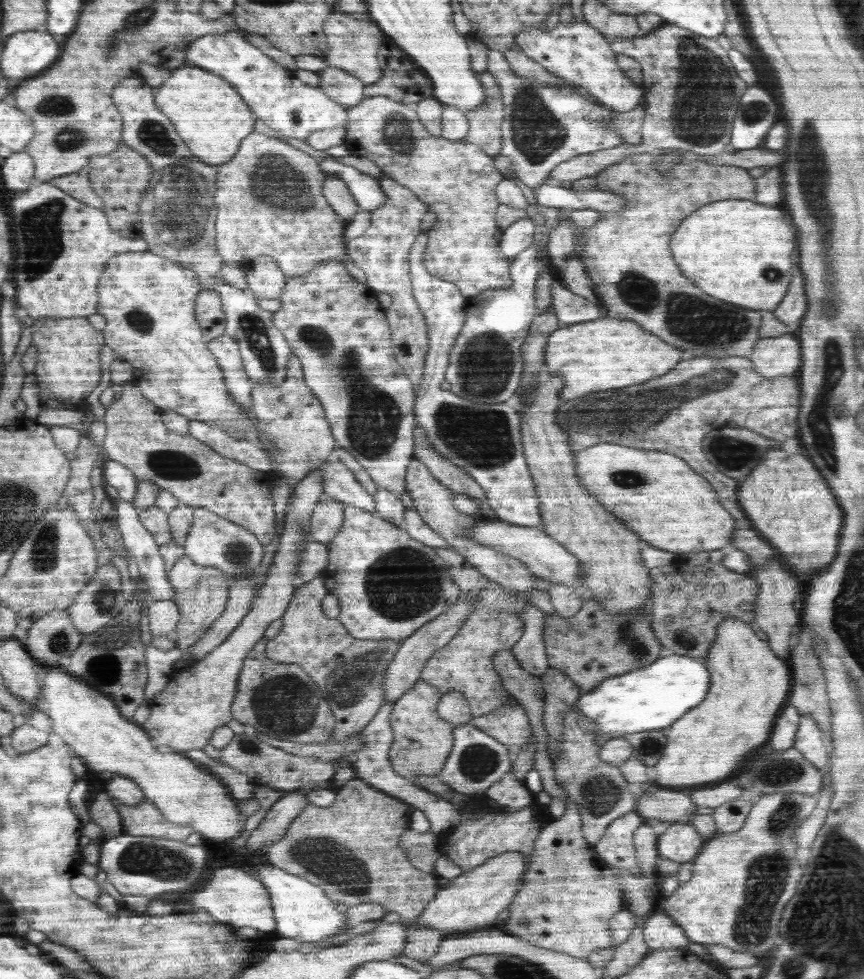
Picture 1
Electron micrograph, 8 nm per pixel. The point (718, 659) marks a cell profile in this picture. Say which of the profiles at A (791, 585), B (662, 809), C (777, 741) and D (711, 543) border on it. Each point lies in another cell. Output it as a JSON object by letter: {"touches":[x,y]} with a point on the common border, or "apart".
{"A":{"touches":[775,654]},"B":{"touches":[672,788]},"C":{"touches":[775,719]},"D":"apart"}

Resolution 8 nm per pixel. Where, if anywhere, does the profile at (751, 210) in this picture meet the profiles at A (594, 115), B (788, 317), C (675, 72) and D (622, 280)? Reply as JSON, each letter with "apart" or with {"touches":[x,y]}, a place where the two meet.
{"A":"apart","B":{"touches":[787,287]},"C":"apart","D":{"touches":[692,281]}}

